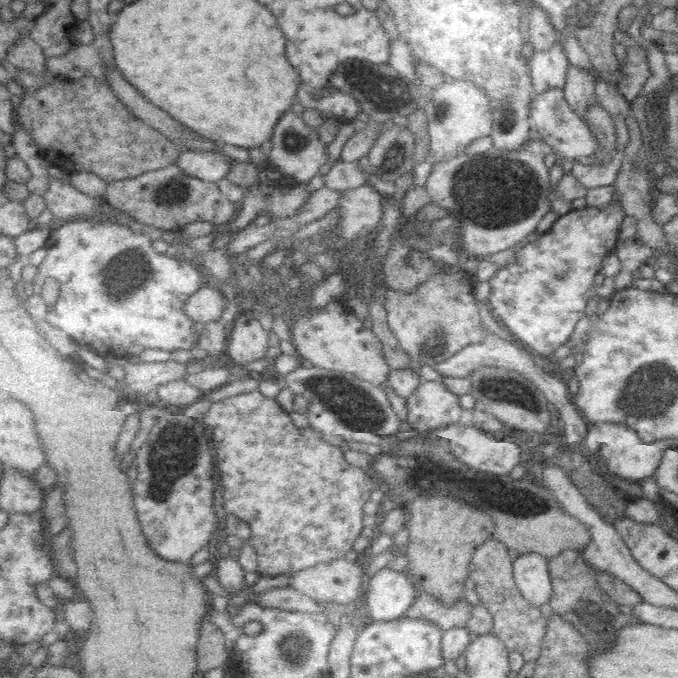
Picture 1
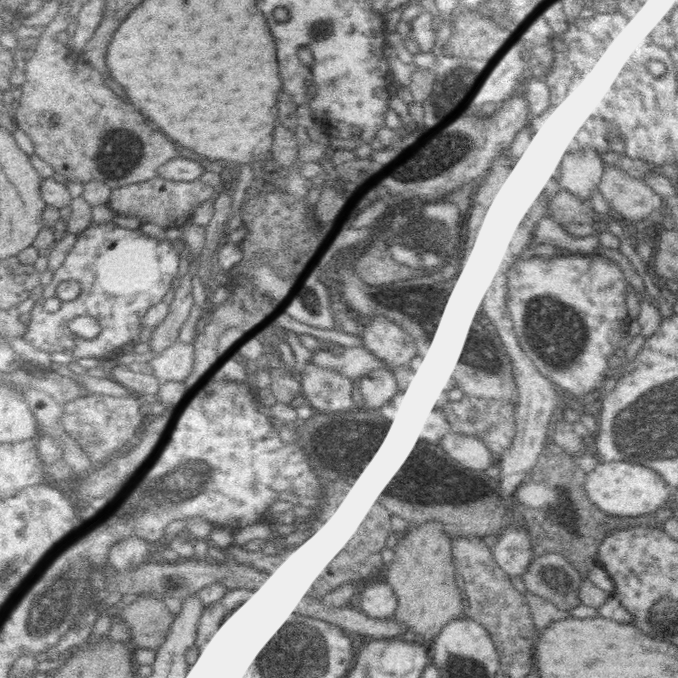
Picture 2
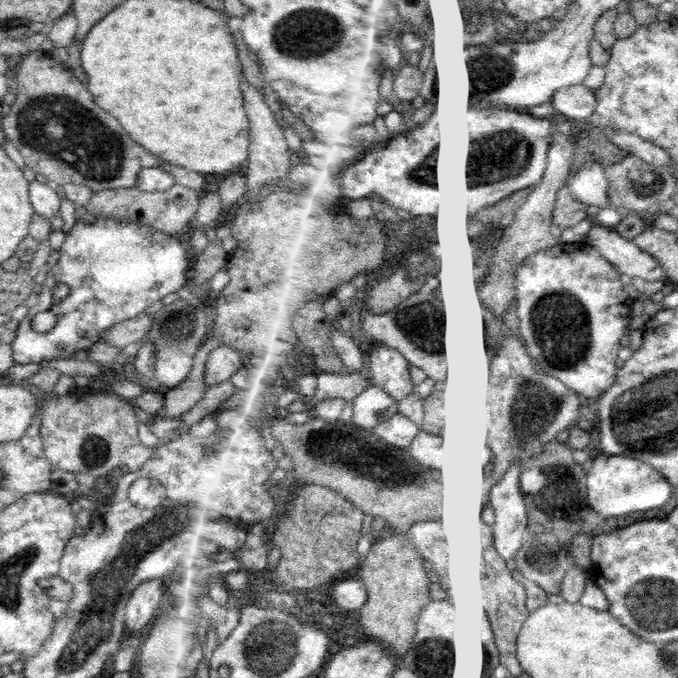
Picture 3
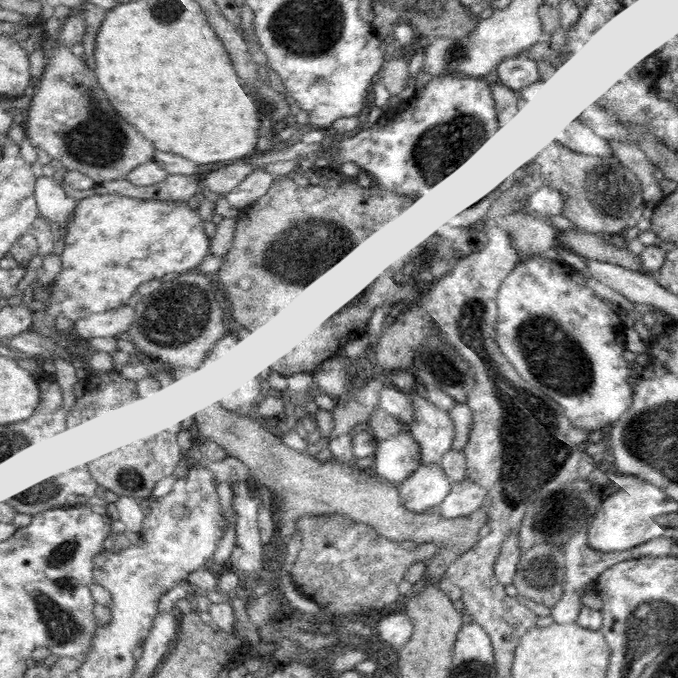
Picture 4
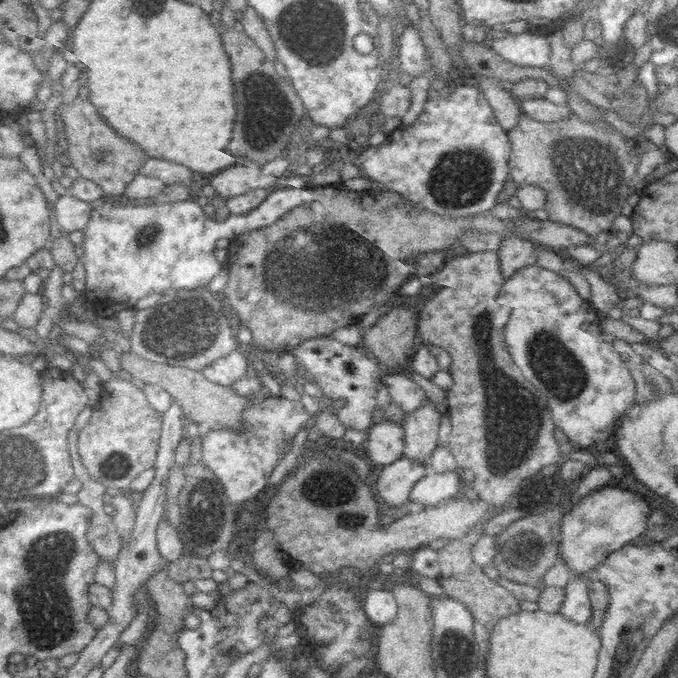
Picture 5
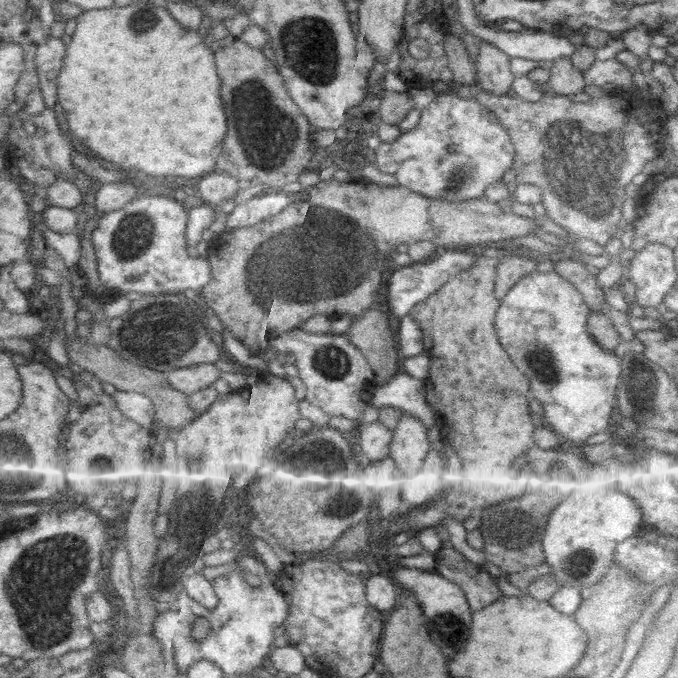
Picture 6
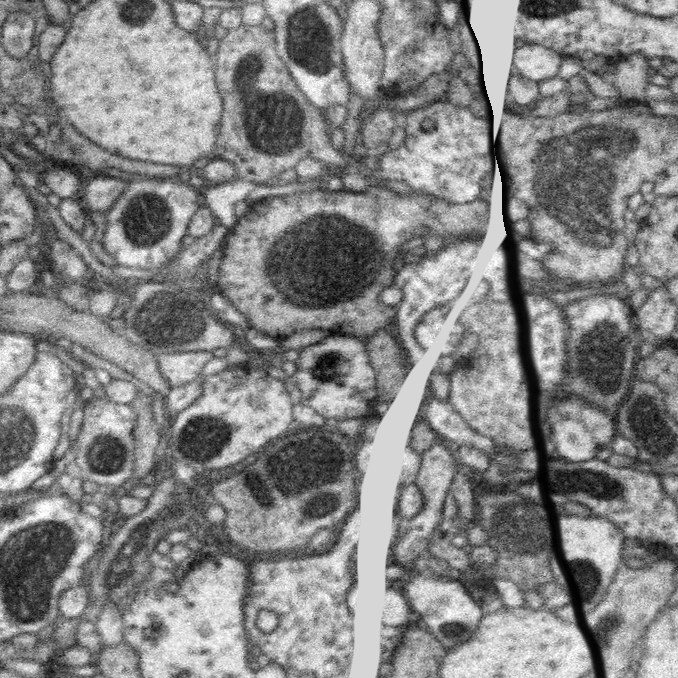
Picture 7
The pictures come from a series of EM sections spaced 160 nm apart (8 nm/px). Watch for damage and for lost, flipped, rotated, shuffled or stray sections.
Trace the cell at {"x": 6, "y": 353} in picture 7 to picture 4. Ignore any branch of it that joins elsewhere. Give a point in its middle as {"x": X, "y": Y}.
{"x": 4, "y": 393}

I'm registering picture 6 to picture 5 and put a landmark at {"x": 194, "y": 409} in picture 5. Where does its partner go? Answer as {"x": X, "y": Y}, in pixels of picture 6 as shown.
{"x": 175, "y": 414}

